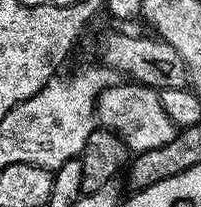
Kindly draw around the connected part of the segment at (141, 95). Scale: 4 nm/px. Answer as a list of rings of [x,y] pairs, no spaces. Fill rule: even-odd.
[[[118,82],[115,86],[105,88],[97,98],[96,123],[106,132],[114,132],[130,153],[159,150],[159,146],[171,142],[171,138],[175,138],[179,130],[175,122],[167,118],[167,113],[160,105],[157,93],[156,88],[148,88],[132,82]]]

